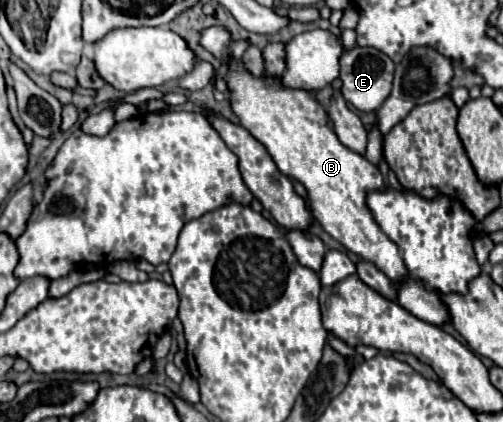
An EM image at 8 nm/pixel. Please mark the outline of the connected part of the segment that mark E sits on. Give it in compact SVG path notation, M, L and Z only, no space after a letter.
M354 46L340 56L342 96L346 102L354 104L354 108L362 112L376 112L382 106L382 102L388 98L392 90L392 78L394 78L394 62L380 50Z

